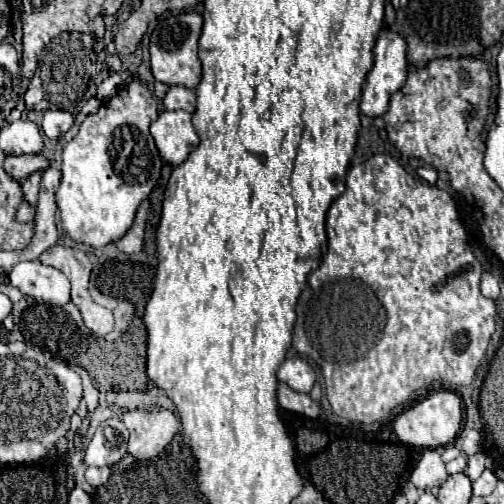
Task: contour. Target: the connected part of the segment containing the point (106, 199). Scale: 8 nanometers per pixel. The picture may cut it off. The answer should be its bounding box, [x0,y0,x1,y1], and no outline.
[55,80,163,248]

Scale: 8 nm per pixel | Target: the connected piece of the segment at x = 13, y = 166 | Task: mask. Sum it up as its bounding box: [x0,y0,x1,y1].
[5,154,49,180]

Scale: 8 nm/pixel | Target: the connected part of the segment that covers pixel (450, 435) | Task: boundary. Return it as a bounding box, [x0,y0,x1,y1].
[393,390,463,448]

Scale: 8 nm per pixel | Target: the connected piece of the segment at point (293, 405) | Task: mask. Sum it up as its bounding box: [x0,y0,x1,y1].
[277,384,319,418]

